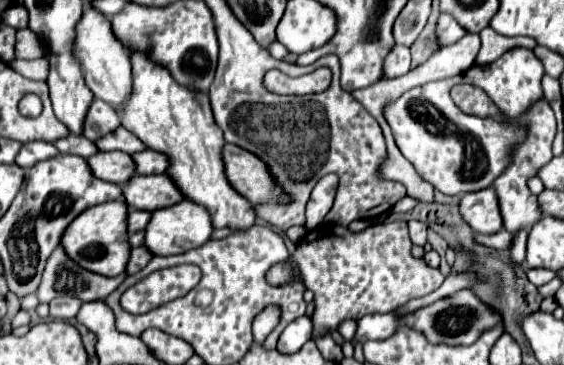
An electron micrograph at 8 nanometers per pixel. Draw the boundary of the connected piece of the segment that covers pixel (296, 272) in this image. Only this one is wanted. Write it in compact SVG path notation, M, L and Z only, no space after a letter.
M393 221L393 223L377 223L369 225L367 229L355 233L341 225L323 223L317 229L309 231L291 253L291 261L287 265L273 265L267 271L267 281L271 285L289 285L291 281L301 281L305 289L313 291L313 341L319 337L329 335L331 331L337 331L343 321L359 321L359 317L369 313L389 313L393 309L399 309L411 299L423 297L439 289L439 285L445 281L445 275L439 269L431 269L425 259L417 259L411 253L411 239L407 233L405 221Z

